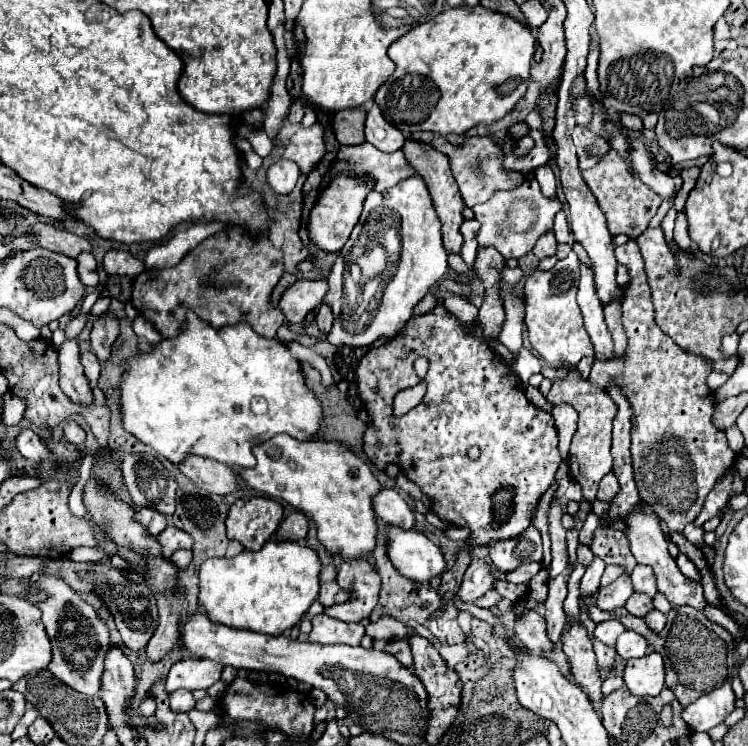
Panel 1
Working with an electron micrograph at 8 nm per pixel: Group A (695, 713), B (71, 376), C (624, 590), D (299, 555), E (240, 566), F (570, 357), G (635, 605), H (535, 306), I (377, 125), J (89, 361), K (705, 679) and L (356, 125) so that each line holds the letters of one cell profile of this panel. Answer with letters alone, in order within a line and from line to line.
A
B
C
D E
F H
G
I
J
K
L

